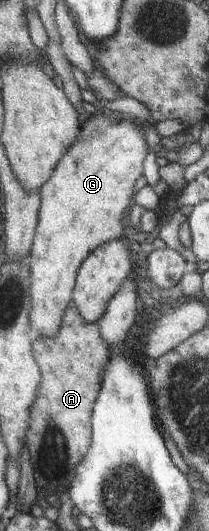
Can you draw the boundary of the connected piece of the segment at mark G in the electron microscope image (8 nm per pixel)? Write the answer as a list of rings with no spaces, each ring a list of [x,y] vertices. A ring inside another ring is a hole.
[[[95,112],[86,116],[77,141],[59,159],[49,181],[40,187],[43,217],[38,218],[37,236],[34,238],[35,251],[31,251],[31,271],[35,271],[35,329],[39,333],[57,333],[57,327],[61,326],[65,311],[71,304],[76,275],[83,260],[98,245],[119,240],[121,233],[124,233],[121,227],[123,211],[131,203],[133,183],[141,177],[143,161],[147,155],[145,127],[153,126],[156,129],[156,124],[152,117],[143,121],[129,112]]]

